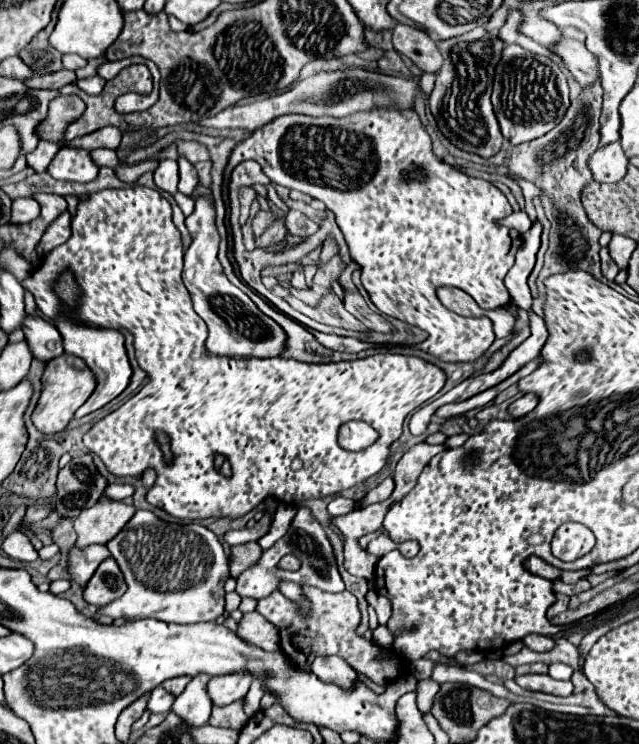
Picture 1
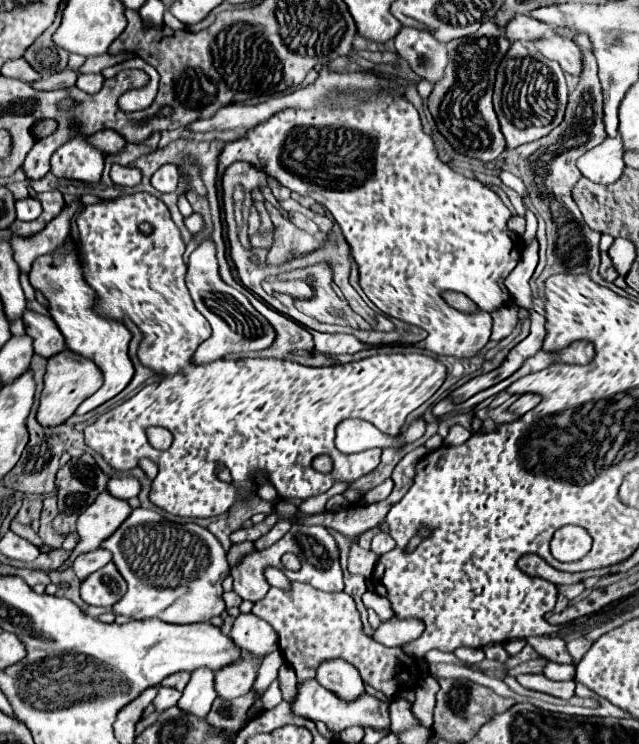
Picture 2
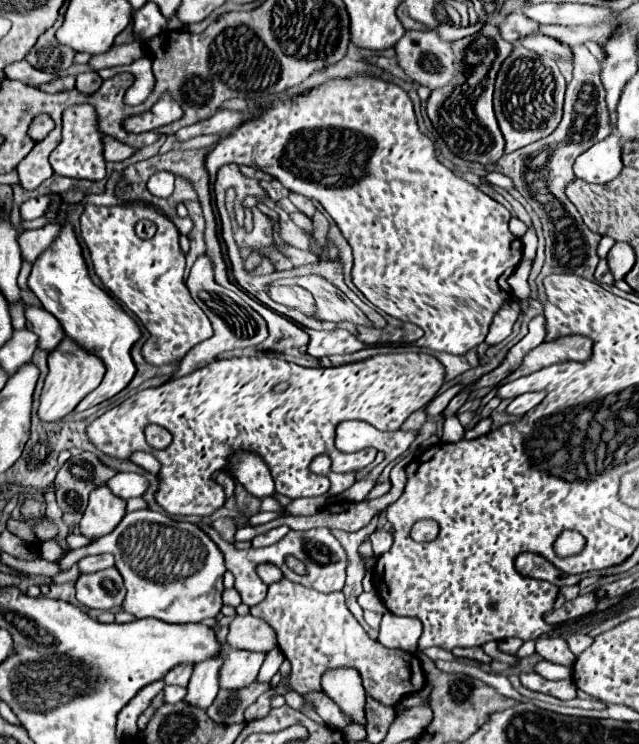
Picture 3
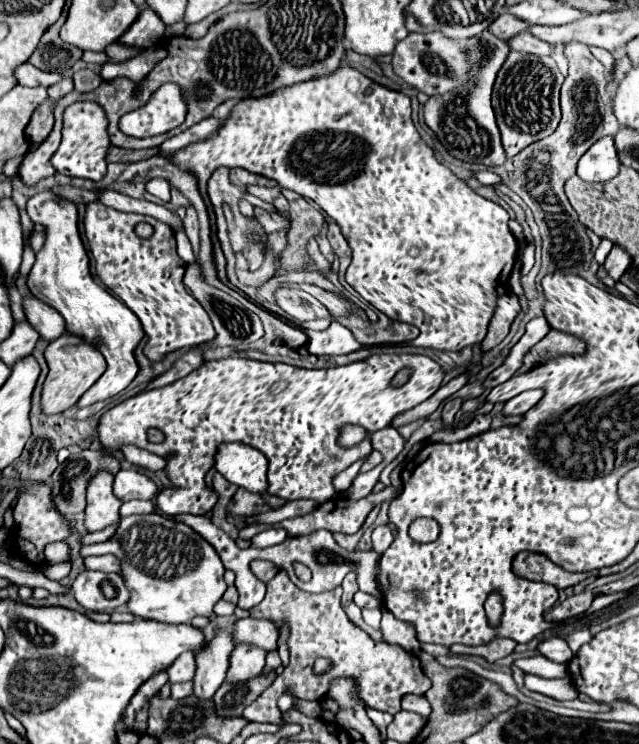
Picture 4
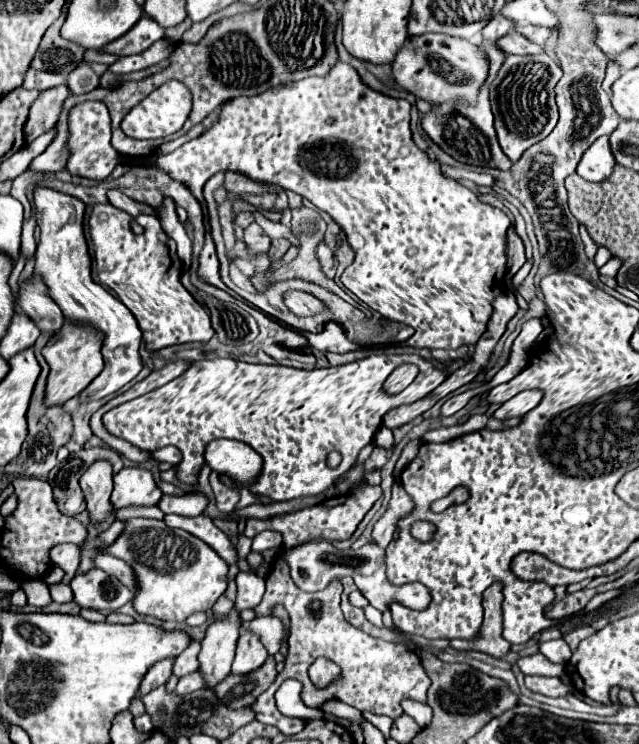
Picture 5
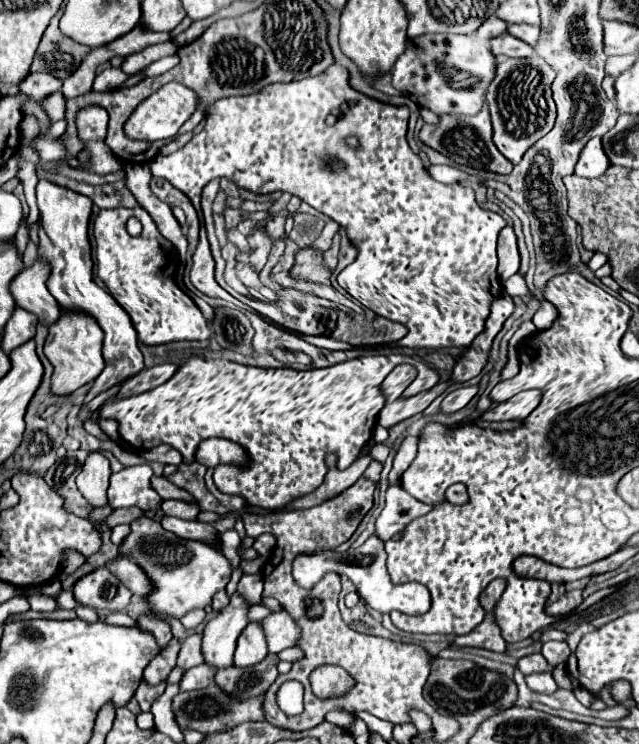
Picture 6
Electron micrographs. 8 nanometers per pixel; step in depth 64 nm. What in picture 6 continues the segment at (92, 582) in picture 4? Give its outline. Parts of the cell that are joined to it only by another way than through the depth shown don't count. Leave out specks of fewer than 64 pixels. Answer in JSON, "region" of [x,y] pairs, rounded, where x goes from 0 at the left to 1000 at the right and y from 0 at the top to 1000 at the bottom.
{"region":[[[153,763],[122,777],[113,788],[113,796],[119,809],[150,820],[194,820],[207,801],[207,796],[197,793],[197,788],[166,763]]]}

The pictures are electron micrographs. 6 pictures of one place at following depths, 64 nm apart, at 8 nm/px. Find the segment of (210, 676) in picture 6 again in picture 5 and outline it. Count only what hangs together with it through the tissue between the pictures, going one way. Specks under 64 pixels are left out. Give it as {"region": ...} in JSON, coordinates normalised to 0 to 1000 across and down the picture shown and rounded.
{"region":[[[304,903],[304,906],[297,906],[297,909],[288,909],[288,911],[282,911],[282,914],[279,914],[272,933],[275,933],[275,935],[288,935],[288,933],[297,933],[297,930],[304,930],[304,927],[313,927],[313,925],[316,925],[313,906],[310,906],[310,903]]]}

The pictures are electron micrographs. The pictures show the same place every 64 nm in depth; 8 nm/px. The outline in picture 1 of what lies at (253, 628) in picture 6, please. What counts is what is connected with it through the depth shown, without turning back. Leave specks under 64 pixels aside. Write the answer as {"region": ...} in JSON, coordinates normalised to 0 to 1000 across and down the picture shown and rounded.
{"region":[[[388,906],[338,909],[326,917],[326,935],[335,949],[357,949],[369,941],[379,941],[391,919],[394,919],[394,909]]]}

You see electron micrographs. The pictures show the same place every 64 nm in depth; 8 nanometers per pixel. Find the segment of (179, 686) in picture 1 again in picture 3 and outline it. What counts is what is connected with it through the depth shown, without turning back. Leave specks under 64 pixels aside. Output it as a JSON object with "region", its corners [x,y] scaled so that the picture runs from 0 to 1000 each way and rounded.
{"region":[[[282,892],[282,895],[269,898],[269,903],[263,903],[263,909],[257,909],[257,917],[291,925],[294,922],[294,914],[297,914],[297,906],[300,906],[300,895]]]}

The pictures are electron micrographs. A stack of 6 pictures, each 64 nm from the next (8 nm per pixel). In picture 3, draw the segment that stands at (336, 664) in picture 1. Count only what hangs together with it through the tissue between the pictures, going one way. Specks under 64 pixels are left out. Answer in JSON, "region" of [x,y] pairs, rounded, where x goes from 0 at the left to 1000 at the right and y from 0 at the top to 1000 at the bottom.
{"region":[[[520,898],[504,909],[507,930],[526,941],[526,946],[554,965],[560,973],[573,973],[570,946],[573,930],[563,906],[554,898]]]}

